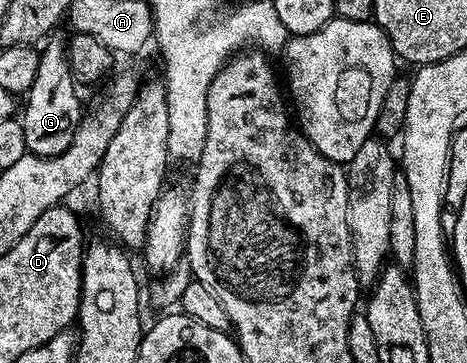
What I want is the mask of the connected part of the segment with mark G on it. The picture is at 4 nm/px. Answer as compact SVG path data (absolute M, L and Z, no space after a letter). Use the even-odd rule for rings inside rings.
M50 37L40 47L39 68L35 71L29 93L24 95L23 109L19 114L26 151L40 158L54 158L67 152L83 117L81 98L77 95L79 83L73 79L69 63L69 48L64 37L57 37Z

